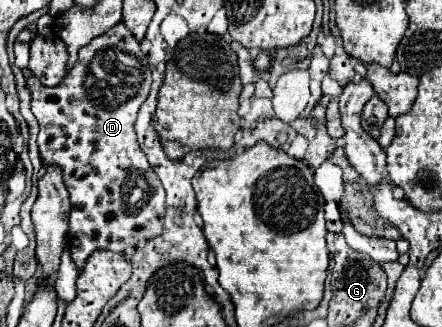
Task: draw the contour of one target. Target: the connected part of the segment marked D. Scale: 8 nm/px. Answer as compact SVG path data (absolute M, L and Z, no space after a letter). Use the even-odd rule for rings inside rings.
M118 22L112 26L106 34L90 40L90 44L82 46L78 52L78 60L74 68L70 70L68 78L62 80L60 86L42 86L38 78L28 80L28 88L32 92L32 112L40 124L38 134L38 146L40 146L40 158L42 162L58 164L64 172L64 184L70 192L70 226L68 226L68 244L72 248L72 260L78 268L84 266L90 252L98 248L106 248L112 252L126 252L128 248L134 248L142 244L148 238L154 238L162 234L164 224L164 188L150 168L146 154L138 146L136 132L134 132L134 120L138 114L140 104L146 100L150 92L152 76L148 58L144 58L140 50L140 42L130 36L130 30L126 24ZM132 170L140 170L146 174L146 194L142 194L142 200L146 202L128 202L130 192L126 190L126 180L132 174Z

